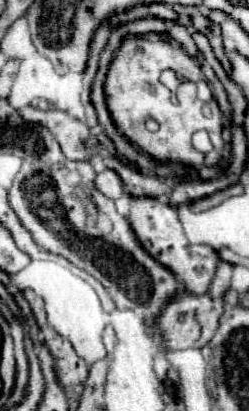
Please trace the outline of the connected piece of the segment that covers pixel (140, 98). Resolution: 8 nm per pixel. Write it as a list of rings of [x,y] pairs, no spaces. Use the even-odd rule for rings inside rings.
[[[127,36],[119,50],[115,52],[115,58],[109,66],[107,78],[105,78],[105,100],[107,100],[107,108],[109,114],[115,122],[115,126],[119,128],[119,132],[123,136],[127,136],[131,142],[135,142],[139,148],[143,148],[153,160],[157,162],[181,162],[185,166],[191,166],[195,170],[199,170],[203,164],[209,166],[209,160],[205,154],[201,154],[199,150],[193,148],[191,144],[191,136],[197,130],[207,130],[211,134],[211,142],[213,142],[213,156],[219,158],[221,148],[223,148],[223,114],[217,106],[215,100],[205,102],[203,108],[195,108],[195,110],[183,110],[179,104],[171,102],[171,92],[169,88],[165,88],[159,78],[163,70],[175,70],[181,78],[197,82],[203,80],[203,72],[197,66],[197,62],[183,52],[179,46],[173,46],[165,40],[149,40],[143,36]],[[153,118],[157,120],[159,128],[155,132],[145,128],[145,120]]]

